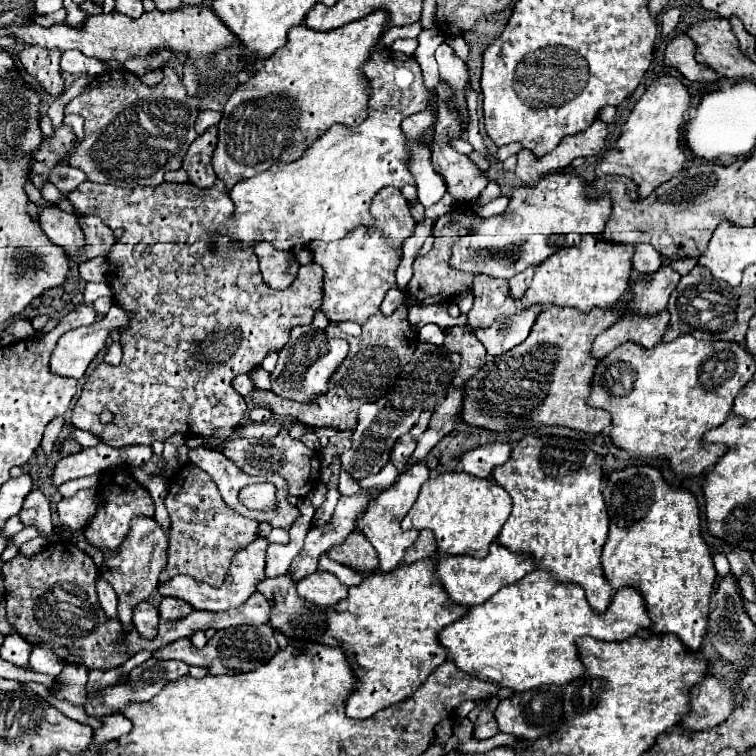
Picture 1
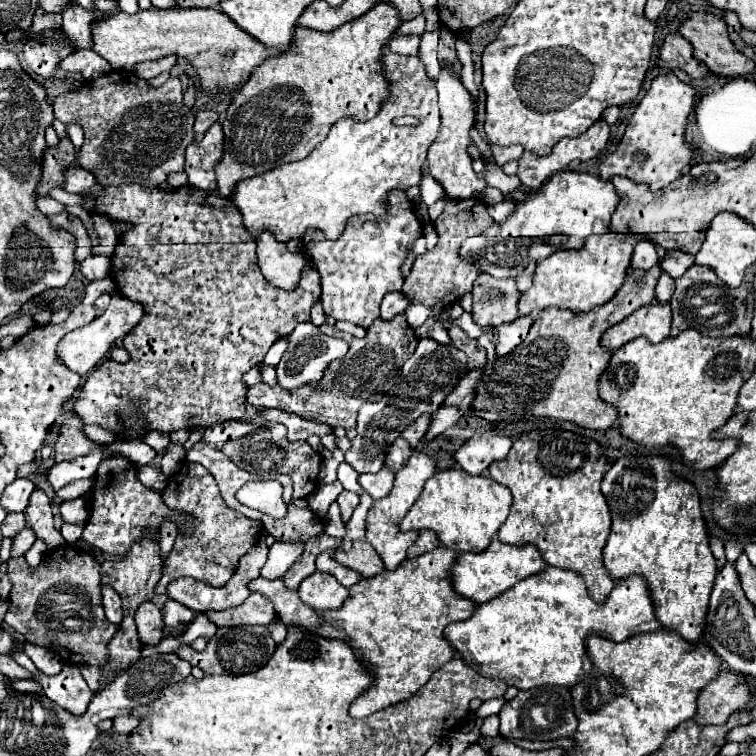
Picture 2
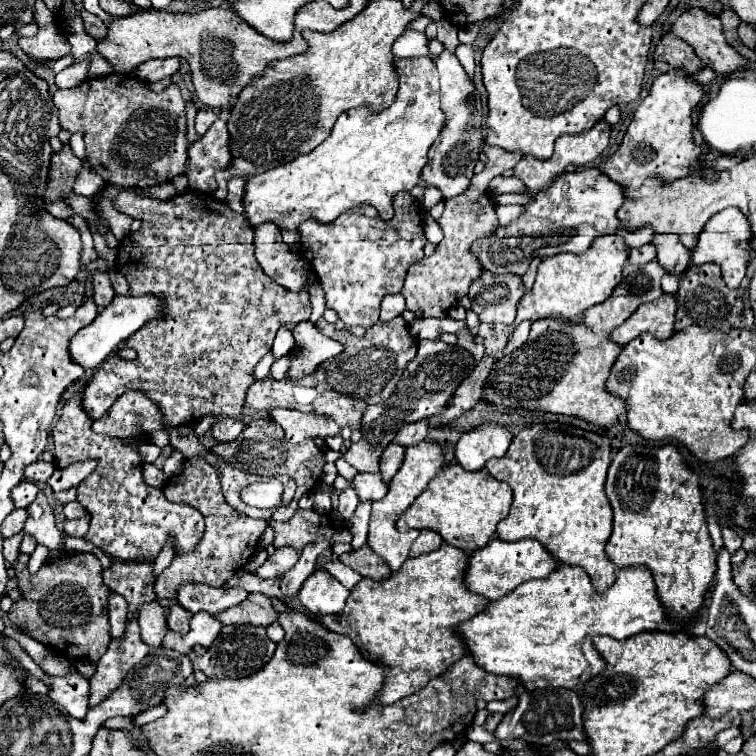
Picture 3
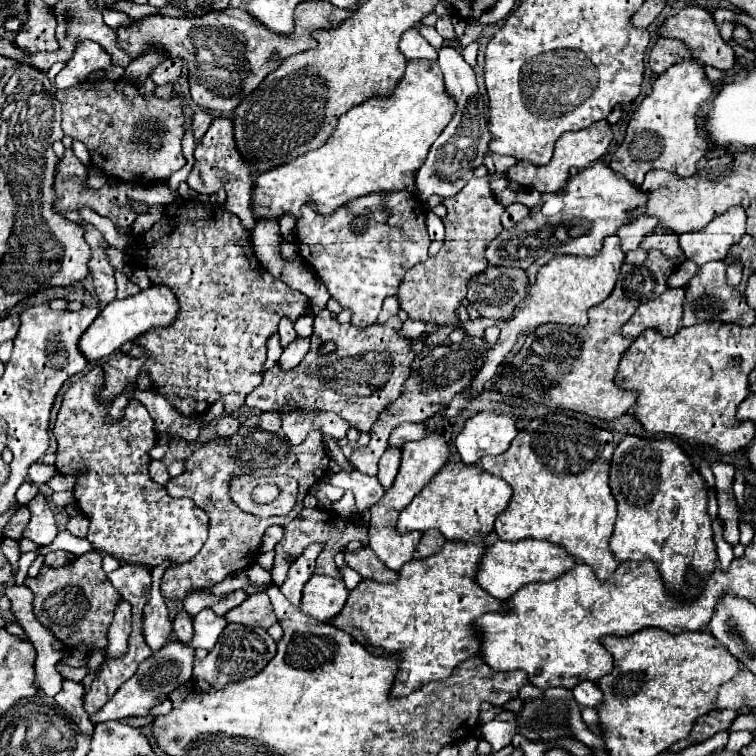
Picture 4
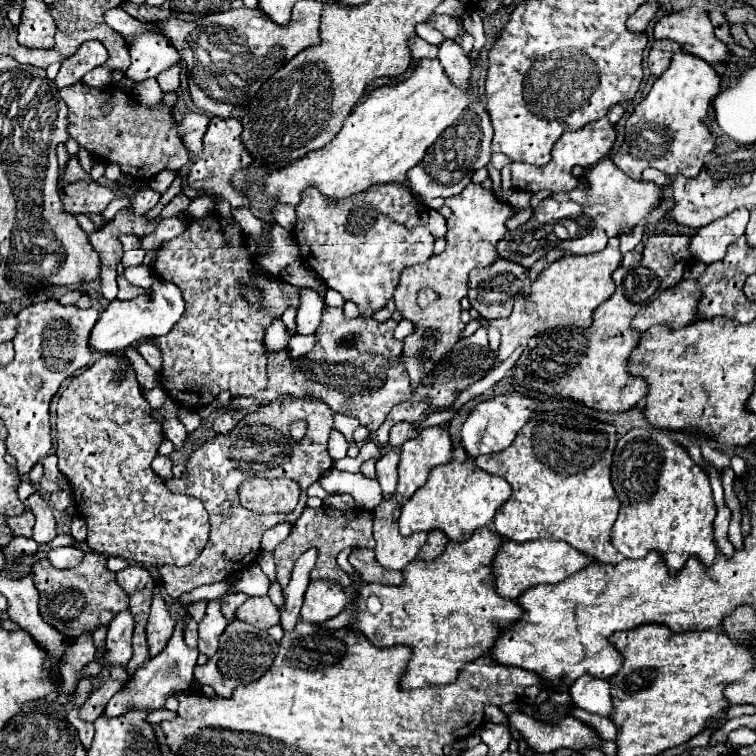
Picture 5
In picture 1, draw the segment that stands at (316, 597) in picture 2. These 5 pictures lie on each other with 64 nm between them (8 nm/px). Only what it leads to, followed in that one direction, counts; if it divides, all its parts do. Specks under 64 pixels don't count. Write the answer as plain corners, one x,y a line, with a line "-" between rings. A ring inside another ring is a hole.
314,572
298,582
298,594
318,606
330,608
348,596
348,588
330,572

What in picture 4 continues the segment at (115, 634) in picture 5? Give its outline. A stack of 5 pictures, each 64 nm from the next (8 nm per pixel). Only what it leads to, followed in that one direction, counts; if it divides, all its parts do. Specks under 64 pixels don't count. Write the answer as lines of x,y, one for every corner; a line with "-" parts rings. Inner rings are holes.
122,600
116,608
114,620
108,630
108,646
106,646
106,658
122,658
128,652
128,638
132,632
132,612
130,604
-
58,666
58,672
62,672
64,678
70,678
74,682
82,682
82,678
90,672
88,666
82,666
82,668
68,668
68,666

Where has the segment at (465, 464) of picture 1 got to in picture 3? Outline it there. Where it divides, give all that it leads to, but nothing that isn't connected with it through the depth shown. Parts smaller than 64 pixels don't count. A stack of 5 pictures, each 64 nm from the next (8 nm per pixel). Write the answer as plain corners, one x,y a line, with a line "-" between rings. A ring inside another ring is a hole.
480,424
460,436
456,444
456,460
466,470
480,470
488,458
506,454
512,436
514,434
502,424

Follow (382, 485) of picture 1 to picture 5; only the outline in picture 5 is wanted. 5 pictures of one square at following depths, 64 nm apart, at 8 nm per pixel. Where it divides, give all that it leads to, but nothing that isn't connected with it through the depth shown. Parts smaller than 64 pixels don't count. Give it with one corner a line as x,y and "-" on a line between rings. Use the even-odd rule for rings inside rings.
328,470
320,476
320,486
330,494
350,494
356,500
358,508
364,510
374,510
382,502
382,490
378,480
364,478
362,474
352,474
352,472
342,472
342,470

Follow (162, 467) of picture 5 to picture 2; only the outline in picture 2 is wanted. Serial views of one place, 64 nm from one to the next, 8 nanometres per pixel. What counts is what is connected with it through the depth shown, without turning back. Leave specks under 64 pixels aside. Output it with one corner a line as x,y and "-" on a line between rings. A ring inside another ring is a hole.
140,466
138,468
138,478
144,486
156,488
156,490
162,490
164,484
166,484
166,476
160,470
152,468
152,466

